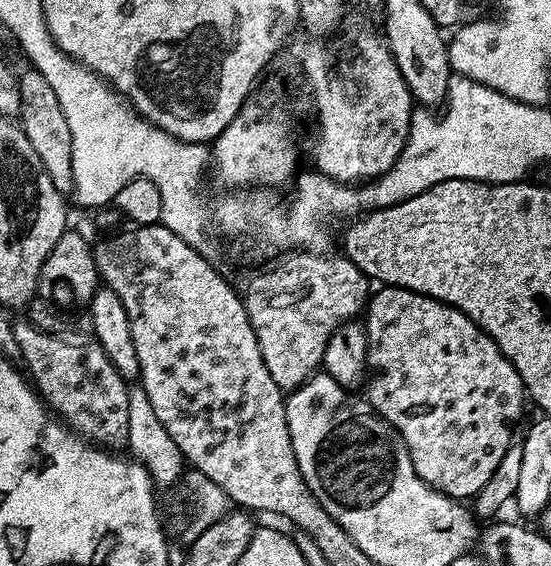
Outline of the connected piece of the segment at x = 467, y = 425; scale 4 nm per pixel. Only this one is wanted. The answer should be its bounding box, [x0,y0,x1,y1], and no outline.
[364,289,524,499]

